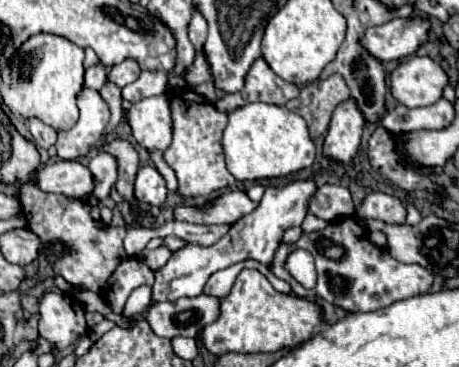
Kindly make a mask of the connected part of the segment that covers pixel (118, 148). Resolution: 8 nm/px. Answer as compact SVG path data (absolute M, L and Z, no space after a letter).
M113 139L113 141L105 141L99 151L109 153L117 159L119 163L119 177L115 183L115 189L119 191L119 195L123 199L133 201L133 179L137 175L139 169L139 153L133 147L131 141L127 139Z

